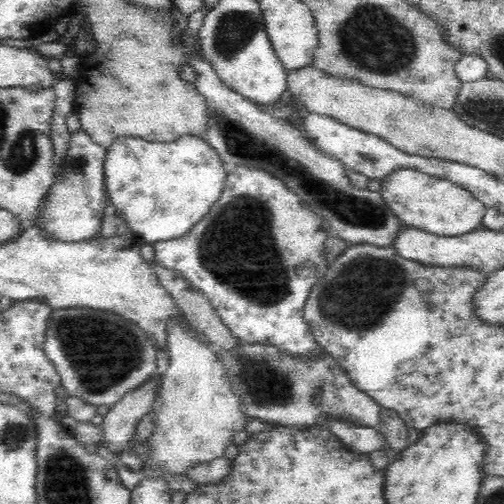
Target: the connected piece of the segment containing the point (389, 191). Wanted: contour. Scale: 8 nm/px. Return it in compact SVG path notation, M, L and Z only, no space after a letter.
M401 168L380 179L378 191L402 226L414 227L440 236L458 236L474 231L483 222L485 204L448 179L434 177L410 168Z

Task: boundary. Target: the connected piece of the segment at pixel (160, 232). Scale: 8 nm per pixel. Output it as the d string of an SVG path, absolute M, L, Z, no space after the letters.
M193 134L179 137L175 141L149 141L142 137L118 137L114 145L107 150L105 171L105 190L117 208L118 216L126 220L132 233L146 243L175 239L190 232L202 216L218 202L227 177L225 164L220 160L216 150L209 146L205 137Z

